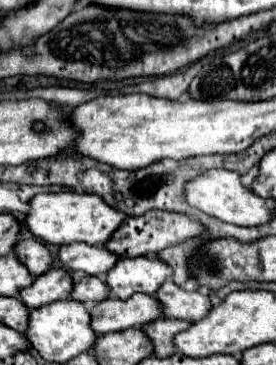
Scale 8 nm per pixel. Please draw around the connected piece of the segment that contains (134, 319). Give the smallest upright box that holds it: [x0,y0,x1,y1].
[90,294,162,334]

